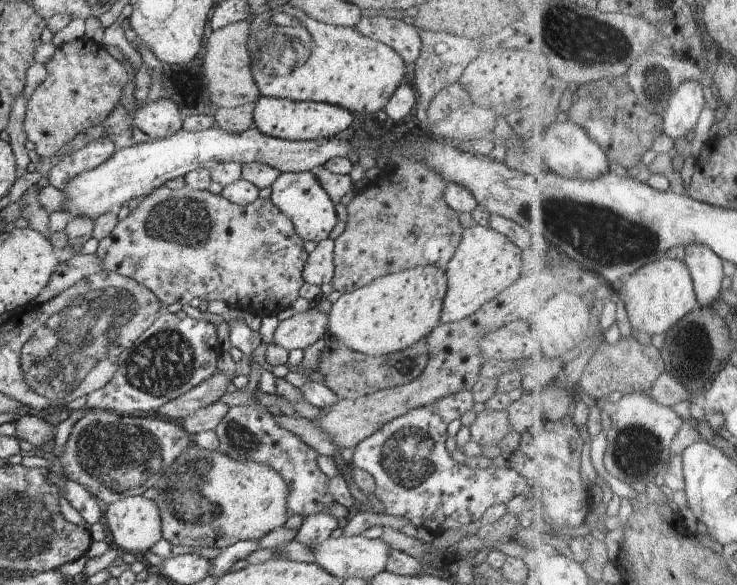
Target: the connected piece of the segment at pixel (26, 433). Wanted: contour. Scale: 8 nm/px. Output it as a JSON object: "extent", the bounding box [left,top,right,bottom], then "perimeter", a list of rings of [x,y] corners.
{"extent":[14,414,56,449],"perimeter":[[[28,414],[14,424],[15,437],[25,445],[33,445],[36,449],[42,449],[55,438],[56,427],[38,416]]]}

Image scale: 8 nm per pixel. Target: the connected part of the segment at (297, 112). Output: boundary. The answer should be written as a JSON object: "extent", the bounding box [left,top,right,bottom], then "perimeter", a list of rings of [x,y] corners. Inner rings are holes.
{"extent":[253,96,355,141],"perimeter":[[[260,96],[254,104],[253,120],[256,128],[265,136],[292,141],[312,141],[340,136],[346,129],[352,131],[352,123],[355,119],[355,114],[350,110],[329,103],[292,101]]]}

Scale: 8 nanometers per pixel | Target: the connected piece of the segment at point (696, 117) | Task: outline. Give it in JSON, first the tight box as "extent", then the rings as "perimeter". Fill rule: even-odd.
{"extent":[664,81,710,139],"perimeter":[[[689,81],[678,90],[678,93],[671,101],[670,109],[664,114],[665,116],[665,132],[674,139],[685,137],[690,132],[695,131],[700,124],[702,112],[708,107],[710,99],[709,90],[699,81]]]}

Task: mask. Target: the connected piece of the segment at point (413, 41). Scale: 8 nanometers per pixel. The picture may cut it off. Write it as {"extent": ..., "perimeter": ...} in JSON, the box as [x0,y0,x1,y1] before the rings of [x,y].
{"extent":[354,16,423,63],"perimeter":[[[384,16],[362,18],[354,29],[367,38],[393,47],[404,63],[415,62],[423,46],[421,36],[414,28],[414,22],[407,20],[394,20]]]}

